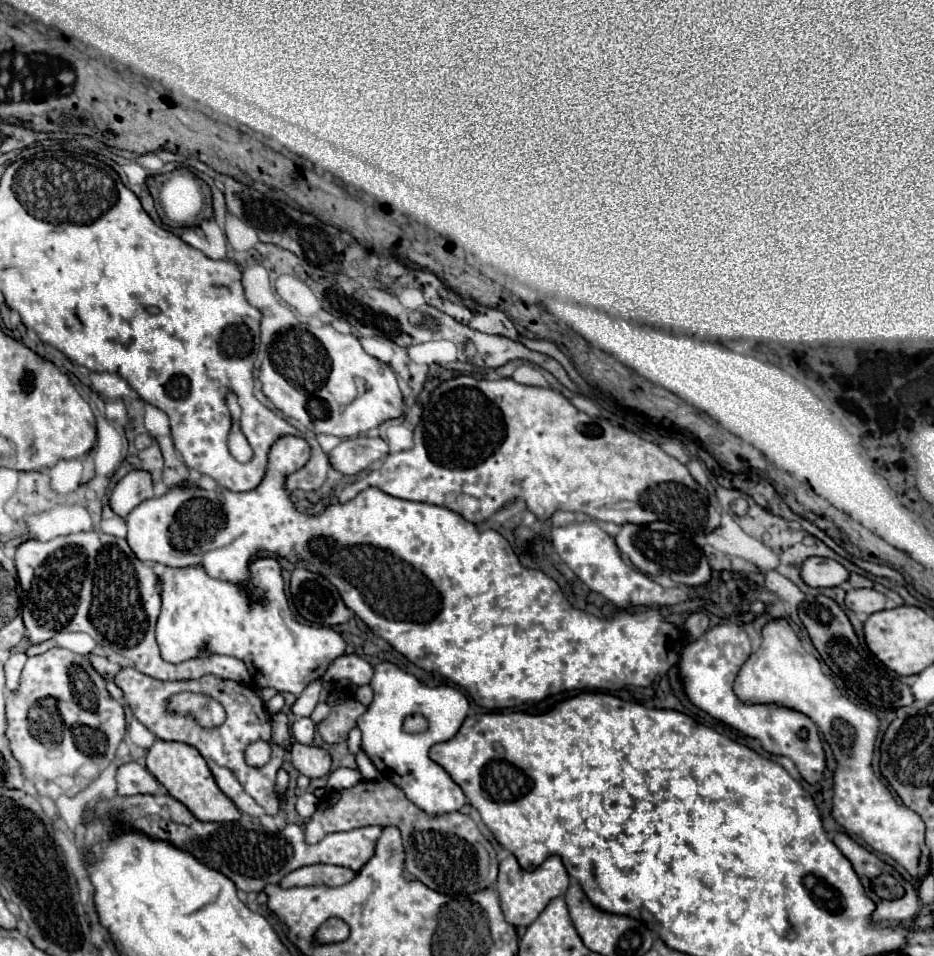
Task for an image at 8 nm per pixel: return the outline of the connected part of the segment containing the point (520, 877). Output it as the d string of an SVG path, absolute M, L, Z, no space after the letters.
M508 856L500 862L496 890L500 896L500 906L502 906L506 922L512 926L530 926L552 898L566 894L568 872L558 856L550 856L548 860L544 860L544 864L538 866L534 872L522 870L518 860L514 856Z

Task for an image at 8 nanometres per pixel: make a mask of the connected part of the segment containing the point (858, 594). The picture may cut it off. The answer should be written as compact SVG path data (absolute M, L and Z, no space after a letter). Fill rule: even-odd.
M866 588L848 590L844 602L846 602L848 610L852 610L856 614L868 616L868 614L884 610L884 594L880 594L876 590L866 590Z

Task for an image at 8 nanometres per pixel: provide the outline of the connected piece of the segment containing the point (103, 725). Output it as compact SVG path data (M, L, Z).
M52 648L40 656L28 658L22 670L20 692L8 694L6 718L10 748L14 758L20 762L24 778L28 778L38 796L58 800L60 796L76 796L86 790L92 780L114 760L118 744L126 734L126 718L122 704L114 700L106 690L106 680L90 666L90 662L66 648Z

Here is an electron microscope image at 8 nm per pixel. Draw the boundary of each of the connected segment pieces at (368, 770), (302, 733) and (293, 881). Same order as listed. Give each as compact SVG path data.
M360 752L360 766L358 768L360 768L364 780L380 780L382 778L382 774L374 768L374 764L370 762L370 758L364 752Z
M298 718L294 724L292 724L292 734L294 738L300 742L300 744L312 744L312 738L314 738L314 722L310 718Z
M314 864L314 866L304 866L288 876L282 878L280 886L282 888L294 888L294 886L328 886L336 888L346 882L350 882L356 876L354 870L344 868L344 866L332 866L332 864Z

